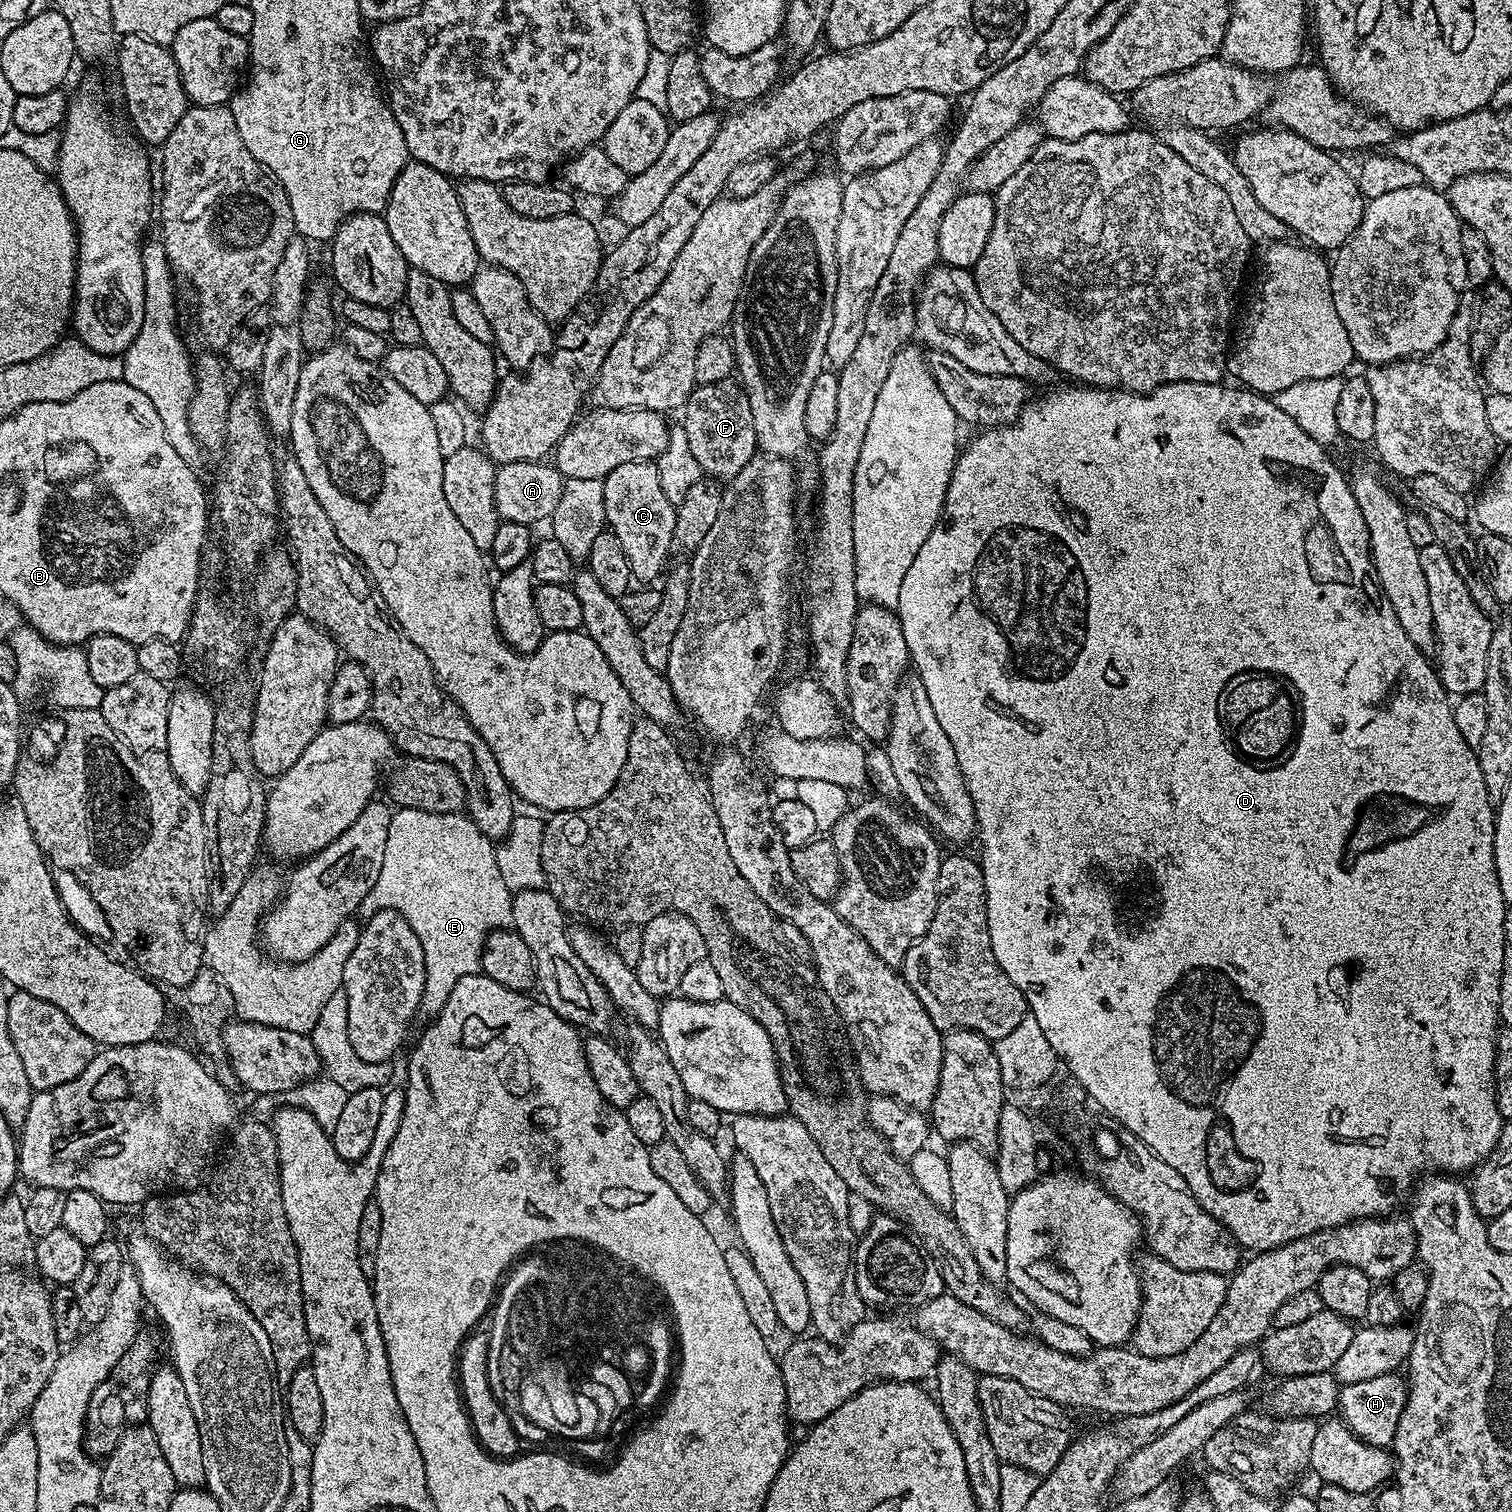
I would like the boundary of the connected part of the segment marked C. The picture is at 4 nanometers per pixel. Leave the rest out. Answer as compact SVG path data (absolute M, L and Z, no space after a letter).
M651 460L642 462L626 462L626 466L618 466L610 470L610 474L604 477L604 518L607 527L622 542L622 551L626 553L626 562L630 562L633 581L656 582L660 571L664 568L668 556L673 555L672 539L674 538L674 522L676 521L676 505L666 498L662 491L662 482L658 479L658 470Z

